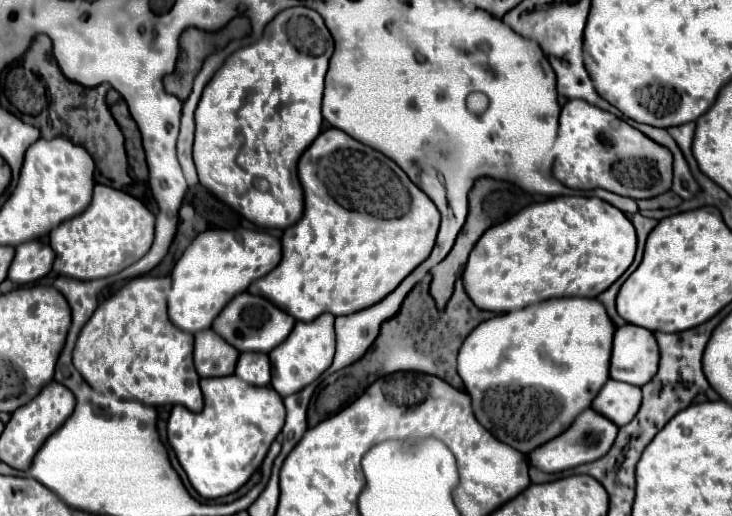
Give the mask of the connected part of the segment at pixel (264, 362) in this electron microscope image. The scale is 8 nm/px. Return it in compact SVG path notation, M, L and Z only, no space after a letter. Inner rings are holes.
M241 353L235 375L251 385L269 385L271 361L265 353Z

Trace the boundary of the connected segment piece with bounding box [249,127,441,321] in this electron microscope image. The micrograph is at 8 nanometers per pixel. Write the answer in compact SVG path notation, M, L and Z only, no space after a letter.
M341 129L323 131L299 159L299 179L305 191L303 217L283 231L283 259L265 277L251 283L253 295L271 299L279 309L291 313L297 321L313 321L321 313L349 315L379 303L391 293L417 265L421 265L439 231L439 211L435 203L405 175L401 177L411 193L411 209L399 219L377 219L369 213L341 207L319 181L315 159L321 159L341 147L353 147L363 153L363 143Z

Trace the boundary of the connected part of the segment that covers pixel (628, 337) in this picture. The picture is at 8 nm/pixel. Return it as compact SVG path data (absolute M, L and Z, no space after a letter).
M623 325L615 331L611 355L611 379L643 387L659 367L659 345L649 329Z

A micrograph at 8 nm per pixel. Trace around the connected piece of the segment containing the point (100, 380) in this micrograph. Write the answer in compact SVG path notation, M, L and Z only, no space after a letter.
M135 277L121 287L113 297L101 303L95 315L79 333L73 365L87 379L91 387L109 397L135 399L145 405L183 405L191 411L203 409L203 393L199 389L199 375L193 367L193 335L175 327L167 317L167 291L171 277Z

